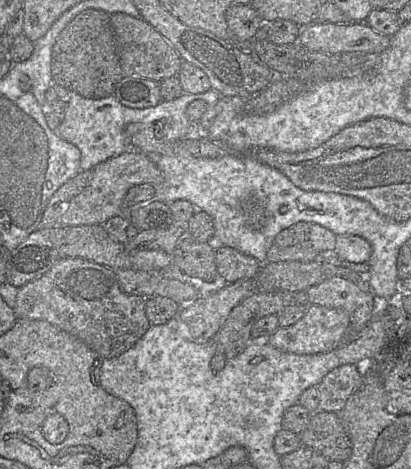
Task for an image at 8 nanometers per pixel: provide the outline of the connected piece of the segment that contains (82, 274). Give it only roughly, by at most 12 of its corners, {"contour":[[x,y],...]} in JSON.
{"contour":[[61,258],[19,288],[18,318],[45,320],[103,358],[149,329],[147,298],[117,271]]}

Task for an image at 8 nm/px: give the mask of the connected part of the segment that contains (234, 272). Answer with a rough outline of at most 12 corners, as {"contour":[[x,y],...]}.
{"contour":[[232,247],[216,250],[218,274],[227,283],[255,278],[262,265]]}

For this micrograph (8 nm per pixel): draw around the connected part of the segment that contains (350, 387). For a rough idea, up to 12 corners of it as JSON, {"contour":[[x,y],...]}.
{"contour":[[345,364],[317,386],[319,410],[340,413],[362,377]]}

